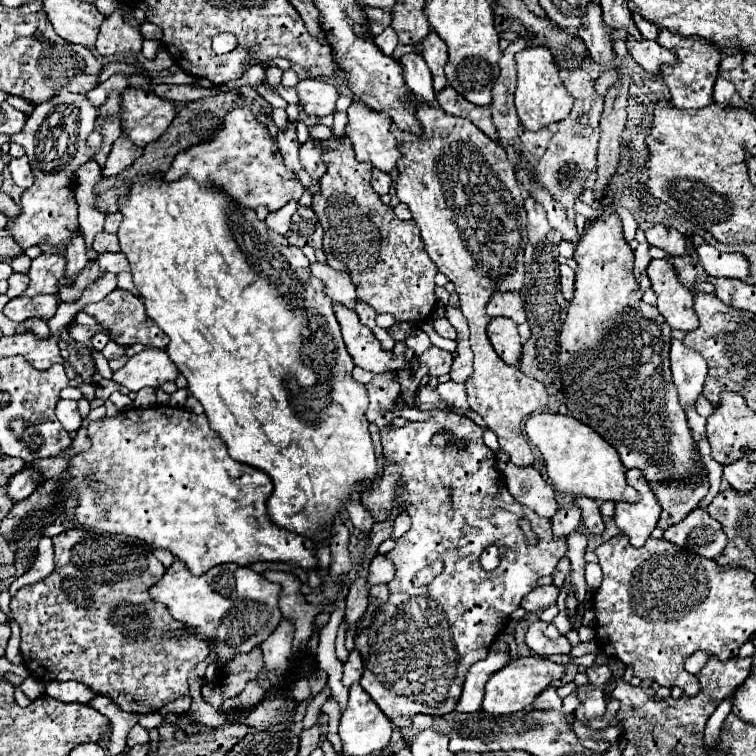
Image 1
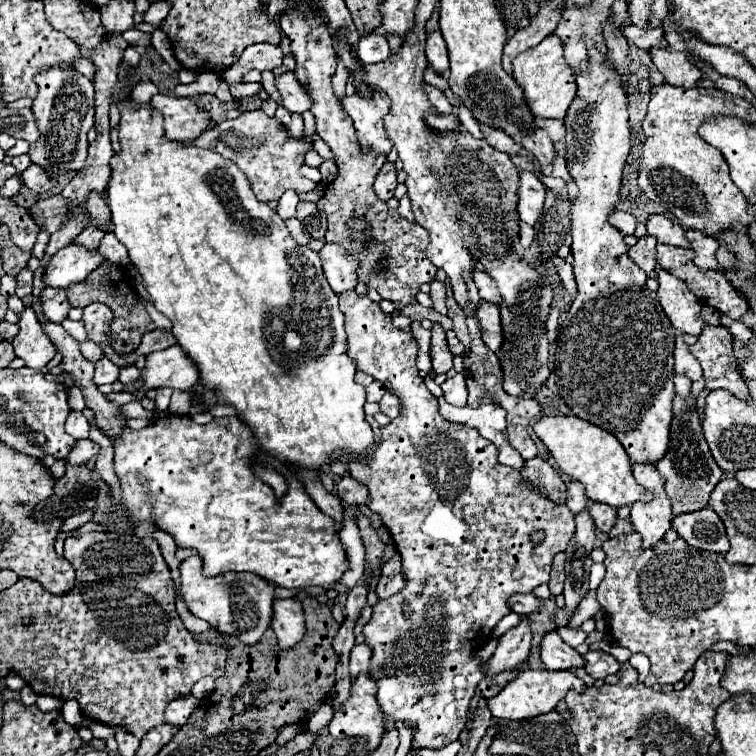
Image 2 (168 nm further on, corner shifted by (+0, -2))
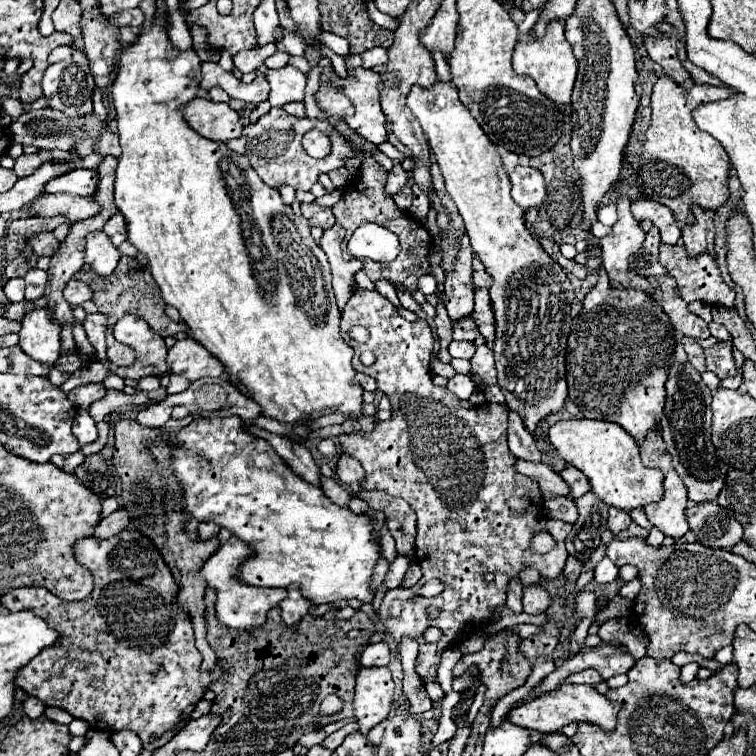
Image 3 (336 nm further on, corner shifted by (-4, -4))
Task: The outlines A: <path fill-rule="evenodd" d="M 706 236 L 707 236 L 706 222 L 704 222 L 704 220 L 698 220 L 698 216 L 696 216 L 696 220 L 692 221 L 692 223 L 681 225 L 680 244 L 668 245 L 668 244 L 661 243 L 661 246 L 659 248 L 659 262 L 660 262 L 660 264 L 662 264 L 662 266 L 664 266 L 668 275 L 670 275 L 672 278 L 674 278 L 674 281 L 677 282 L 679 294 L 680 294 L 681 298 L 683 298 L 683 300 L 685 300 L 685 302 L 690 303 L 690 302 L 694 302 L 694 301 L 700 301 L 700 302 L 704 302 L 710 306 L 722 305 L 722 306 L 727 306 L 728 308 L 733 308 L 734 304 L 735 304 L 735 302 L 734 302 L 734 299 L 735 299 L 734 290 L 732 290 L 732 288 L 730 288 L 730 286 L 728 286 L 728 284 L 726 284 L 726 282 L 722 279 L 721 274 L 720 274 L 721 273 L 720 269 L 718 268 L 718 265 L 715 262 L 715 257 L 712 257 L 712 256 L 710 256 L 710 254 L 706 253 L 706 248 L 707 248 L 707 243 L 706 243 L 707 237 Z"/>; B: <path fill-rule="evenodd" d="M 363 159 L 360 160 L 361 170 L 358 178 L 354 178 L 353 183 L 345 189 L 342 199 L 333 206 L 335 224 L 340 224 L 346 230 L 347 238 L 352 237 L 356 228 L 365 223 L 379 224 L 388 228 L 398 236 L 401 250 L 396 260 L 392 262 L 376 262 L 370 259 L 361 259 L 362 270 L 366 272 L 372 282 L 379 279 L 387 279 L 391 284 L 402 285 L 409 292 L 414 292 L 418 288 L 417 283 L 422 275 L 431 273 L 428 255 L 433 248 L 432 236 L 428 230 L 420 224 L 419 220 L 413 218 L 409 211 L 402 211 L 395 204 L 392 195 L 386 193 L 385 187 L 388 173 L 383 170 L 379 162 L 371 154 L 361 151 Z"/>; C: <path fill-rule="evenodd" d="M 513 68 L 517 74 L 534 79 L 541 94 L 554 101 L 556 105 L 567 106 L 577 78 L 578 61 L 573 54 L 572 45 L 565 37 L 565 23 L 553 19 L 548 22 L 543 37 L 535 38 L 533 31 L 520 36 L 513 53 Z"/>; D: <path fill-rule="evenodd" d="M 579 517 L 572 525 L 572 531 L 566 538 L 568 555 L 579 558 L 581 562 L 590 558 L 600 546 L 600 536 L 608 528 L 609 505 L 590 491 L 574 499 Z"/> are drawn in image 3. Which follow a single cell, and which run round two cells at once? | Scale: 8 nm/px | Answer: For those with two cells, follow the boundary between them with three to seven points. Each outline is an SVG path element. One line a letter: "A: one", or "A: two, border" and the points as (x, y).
A: two, border (680, 244), (692, 256), (697, 256), (703, 251), (705, 252)
B: one
C: one
D: one

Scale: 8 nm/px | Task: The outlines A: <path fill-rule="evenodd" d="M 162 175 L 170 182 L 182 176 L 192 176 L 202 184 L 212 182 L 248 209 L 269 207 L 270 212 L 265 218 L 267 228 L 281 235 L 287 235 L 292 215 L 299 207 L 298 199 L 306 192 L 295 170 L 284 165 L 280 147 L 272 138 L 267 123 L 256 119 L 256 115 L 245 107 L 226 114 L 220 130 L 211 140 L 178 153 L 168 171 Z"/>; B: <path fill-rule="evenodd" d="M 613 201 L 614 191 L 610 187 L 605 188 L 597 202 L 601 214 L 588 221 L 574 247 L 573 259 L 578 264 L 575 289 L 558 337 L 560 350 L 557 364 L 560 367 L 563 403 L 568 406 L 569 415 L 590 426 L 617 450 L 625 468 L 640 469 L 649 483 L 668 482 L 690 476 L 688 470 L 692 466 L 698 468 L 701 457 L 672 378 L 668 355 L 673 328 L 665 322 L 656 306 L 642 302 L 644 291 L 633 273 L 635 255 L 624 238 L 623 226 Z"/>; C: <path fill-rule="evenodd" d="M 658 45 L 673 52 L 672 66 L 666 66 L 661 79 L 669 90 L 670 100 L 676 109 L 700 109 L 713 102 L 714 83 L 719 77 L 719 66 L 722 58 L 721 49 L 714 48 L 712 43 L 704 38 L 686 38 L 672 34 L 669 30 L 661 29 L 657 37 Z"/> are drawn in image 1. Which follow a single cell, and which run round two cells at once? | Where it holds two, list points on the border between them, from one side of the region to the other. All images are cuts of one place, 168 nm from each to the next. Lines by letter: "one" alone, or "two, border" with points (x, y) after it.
A: two, border (297, 199), (290, 199), (279, 208), (270, 211)
B: one
C: one

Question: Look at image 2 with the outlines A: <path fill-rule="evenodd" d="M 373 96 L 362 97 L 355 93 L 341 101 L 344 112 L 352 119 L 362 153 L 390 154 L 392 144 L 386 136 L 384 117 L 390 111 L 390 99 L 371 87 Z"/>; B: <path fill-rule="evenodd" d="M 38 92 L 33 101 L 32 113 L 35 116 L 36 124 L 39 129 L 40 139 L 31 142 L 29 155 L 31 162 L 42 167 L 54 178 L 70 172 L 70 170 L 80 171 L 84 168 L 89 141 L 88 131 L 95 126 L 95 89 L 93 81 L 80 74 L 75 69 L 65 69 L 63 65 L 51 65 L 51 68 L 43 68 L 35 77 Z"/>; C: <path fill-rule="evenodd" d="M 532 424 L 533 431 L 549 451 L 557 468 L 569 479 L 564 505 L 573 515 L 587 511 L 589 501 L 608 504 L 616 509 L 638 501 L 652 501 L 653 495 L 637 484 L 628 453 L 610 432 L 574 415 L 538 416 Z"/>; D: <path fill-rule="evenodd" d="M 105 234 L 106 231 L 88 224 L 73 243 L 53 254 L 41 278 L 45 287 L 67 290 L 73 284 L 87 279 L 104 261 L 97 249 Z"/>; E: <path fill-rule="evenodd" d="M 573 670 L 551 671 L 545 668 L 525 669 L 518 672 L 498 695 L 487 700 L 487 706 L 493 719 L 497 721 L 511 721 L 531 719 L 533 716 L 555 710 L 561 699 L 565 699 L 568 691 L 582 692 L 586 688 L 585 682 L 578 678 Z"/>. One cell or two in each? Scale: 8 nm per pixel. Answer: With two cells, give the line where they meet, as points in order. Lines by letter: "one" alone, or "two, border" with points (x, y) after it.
A: one
B: one
C: two, border (569, 481), (577, 481), (583, 487), (583, 492), (589, 500)
D: two, border (72, 243), (84, 245), (88, 249), (96, 249)
E: one

